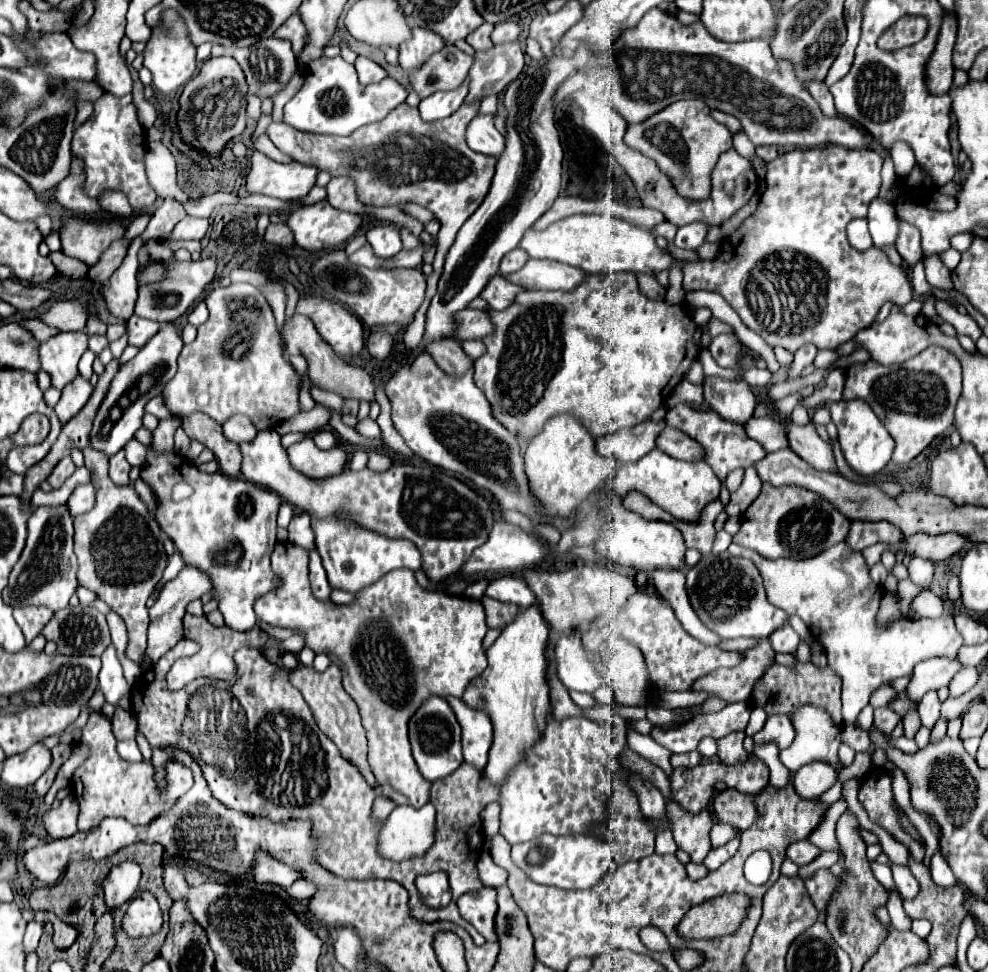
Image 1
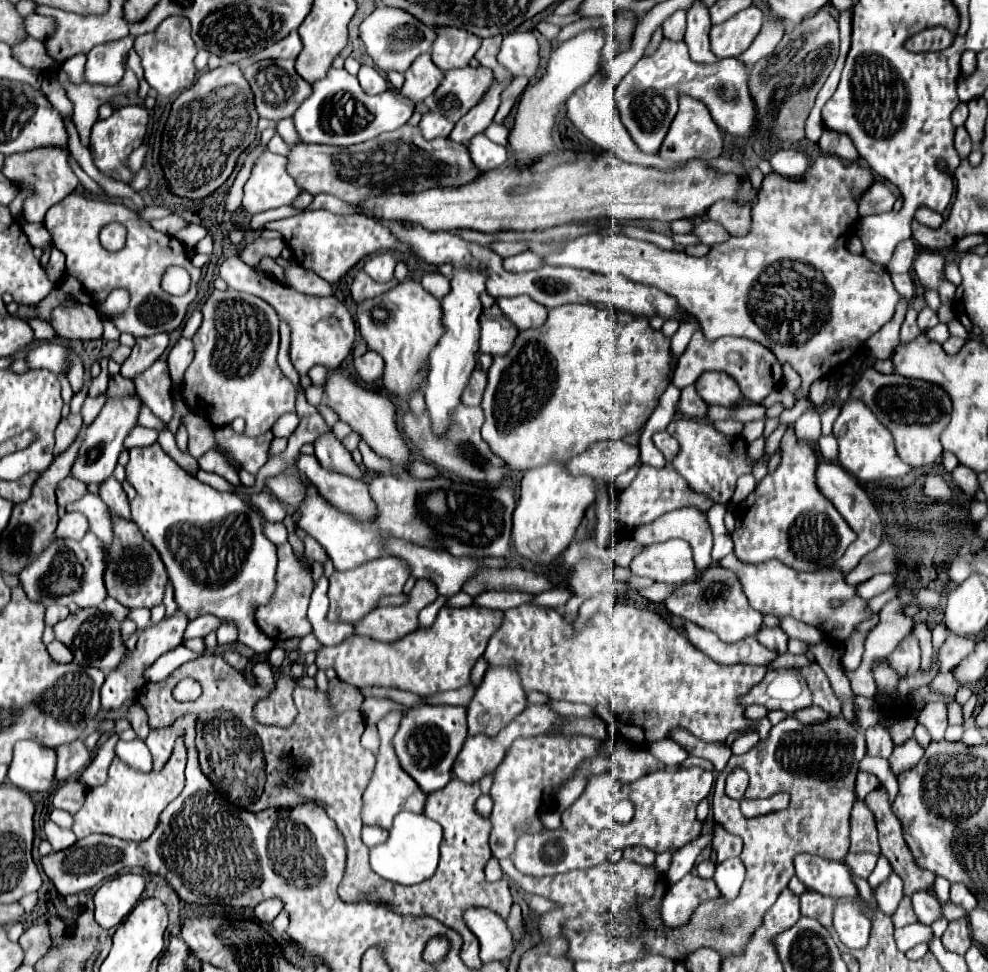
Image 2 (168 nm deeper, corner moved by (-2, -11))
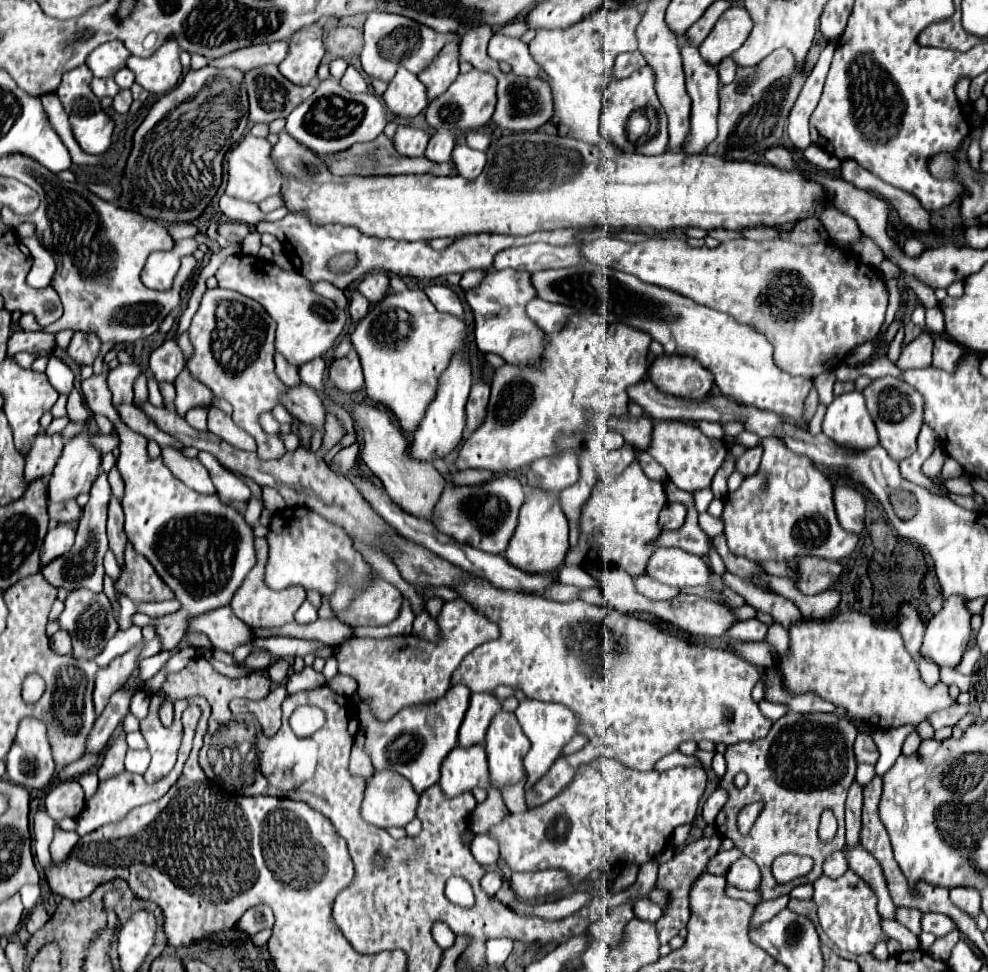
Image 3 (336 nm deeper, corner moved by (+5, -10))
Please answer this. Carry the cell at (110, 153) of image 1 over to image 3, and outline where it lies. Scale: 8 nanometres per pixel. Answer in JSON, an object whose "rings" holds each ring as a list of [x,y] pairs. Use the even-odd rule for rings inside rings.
{"rings":[[[79,66],[75,70],[69,70],[63,76],[63,82],[57,90],[59,100],[67,100],[65,108],[69,114],[69,122],[71,122],[71,130],[75,140],[79,142],[81,150],[85,150],[87,154],[103,154],[109,146],[111,146],[111,134],[113,134],[113,120],[103,112],[99,98],[93,94],[91,90],[91,70],[87,70],[87,66]]]}

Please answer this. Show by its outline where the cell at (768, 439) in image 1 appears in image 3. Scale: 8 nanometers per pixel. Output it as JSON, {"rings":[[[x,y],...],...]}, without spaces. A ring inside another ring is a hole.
{"rings":[[[727,458],[723,462],[723,466],[717,470],[717,474],[713,478],[713,484],[711,484],[715,498],[721,498],[723,500],[727,496],[727,478],[733,472],[733,468],[735,468],[735,458]]]}

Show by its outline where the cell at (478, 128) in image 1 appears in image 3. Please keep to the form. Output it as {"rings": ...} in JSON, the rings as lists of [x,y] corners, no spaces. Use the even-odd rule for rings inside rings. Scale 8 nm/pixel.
{"rings":[[[459,144],[453,150],[453,164],[455,164],[459,176],[463,176],[467,180],[475,180],[481,174],[483,166],[487,164],[487,154]]]}

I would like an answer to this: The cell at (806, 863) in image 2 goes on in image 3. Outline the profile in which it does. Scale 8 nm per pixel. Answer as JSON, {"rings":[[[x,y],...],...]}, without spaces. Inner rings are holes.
{"rings":[[[847,870],[841,878],[835,880],[819,876],[813,886],[813,900],[819,908],[819,924],[839,950],[847,950],[851,954],[867,954],[875,948],[877,942],[889,940],[889,936],[881,928],[881,914],[877,912],[877,894],[853,870]]]}

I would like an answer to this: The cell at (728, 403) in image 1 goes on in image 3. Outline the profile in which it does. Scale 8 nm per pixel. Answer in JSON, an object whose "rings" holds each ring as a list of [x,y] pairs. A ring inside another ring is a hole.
{"rings":[[[657,356],[649,368],[649,380],[671,396],[679,398],[703,398],[711,386],[713,378],[707,368],[687,356]]]}

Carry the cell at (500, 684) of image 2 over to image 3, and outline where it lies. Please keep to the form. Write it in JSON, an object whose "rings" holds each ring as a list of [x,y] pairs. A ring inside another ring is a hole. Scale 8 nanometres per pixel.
{"rings":[[[491,692],[471,694],[469,710],[459,728],[459,744],[461,746],[481,744],[485,740],[487,726],[499,708],[501,708],[501,702]]]}

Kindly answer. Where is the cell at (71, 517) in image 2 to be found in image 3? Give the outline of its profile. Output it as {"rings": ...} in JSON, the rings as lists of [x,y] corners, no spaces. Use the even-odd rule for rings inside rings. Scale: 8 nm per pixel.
{"rings":[[[57,524],[53,530],[49,530],[43,542],[41,568],[47,566],[47,562],[53,562],[55,558],[69,552],[73,546],[73,540],[75,540],[75,530],[71,524]]]}

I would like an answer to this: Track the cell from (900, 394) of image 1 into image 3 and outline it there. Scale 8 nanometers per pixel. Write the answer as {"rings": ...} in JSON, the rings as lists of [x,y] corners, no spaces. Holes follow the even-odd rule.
{"rings":[[[885,376],[885,378],[873,380],[863,390],[863,396],[867,400],[867,410],[877,426],[879,444],[897,462],[911,456],[917,448],[917,434],[919,434],[919,428],[923,424],[923,398],[917,394],[917,390],[913,386],[907,386],[907,382],[903,382],[899,378]]]}

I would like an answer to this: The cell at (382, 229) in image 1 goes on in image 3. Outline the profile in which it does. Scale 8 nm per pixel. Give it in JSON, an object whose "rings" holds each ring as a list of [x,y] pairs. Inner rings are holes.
{"rings":[[[383,272],[367,274],[367,276],[361,280],[361,284],[359,284],[357,290],[359,290],[371,304],[381,302],[381,300],[387,296],[387,292],[389,292],[389,276],[383,274]]]}

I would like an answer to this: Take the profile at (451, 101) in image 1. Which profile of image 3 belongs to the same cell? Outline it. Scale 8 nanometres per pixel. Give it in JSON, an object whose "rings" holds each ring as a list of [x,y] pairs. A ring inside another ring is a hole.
{"rings":[[[399,126],[395,136],[393,136],[393,146],[401,156],[407,158],[415,158],[415,156],[423,156],[425,148],[427,148],[429,136],[419,130],[419,128],[411,128],[411,126]]]}

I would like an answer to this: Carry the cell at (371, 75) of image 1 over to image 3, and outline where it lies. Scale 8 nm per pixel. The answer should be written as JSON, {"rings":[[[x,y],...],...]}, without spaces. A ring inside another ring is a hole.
{"rings":[[[349,66],[341,78],[341,86],[349,92],[367,92],[367,82],[361,72],[357,72],[353,66]]]}

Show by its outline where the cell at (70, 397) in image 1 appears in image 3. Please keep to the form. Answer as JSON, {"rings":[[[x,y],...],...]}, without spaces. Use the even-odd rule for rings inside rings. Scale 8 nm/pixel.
{"rings":[[[43,432],[37,434],[33,438],[31,450],[25,456],[25,478],[27,484],[37,480],[37,478],[45,478],[51,474],[51,470],[55,468],[55,460],[61,456],[63,452],[63,442],[61,436],[45,436]]]}

